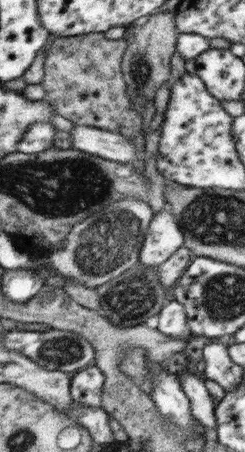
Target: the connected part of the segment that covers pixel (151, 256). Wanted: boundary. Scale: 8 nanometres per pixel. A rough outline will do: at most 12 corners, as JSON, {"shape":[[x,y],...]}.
{"shape":[[170,207],[151,219],[138,263],[159,268],[183,246]]}

